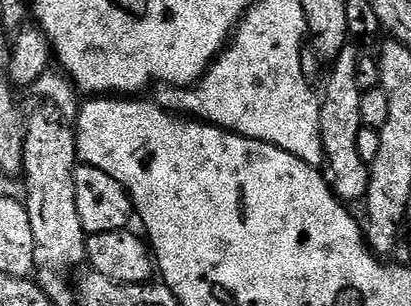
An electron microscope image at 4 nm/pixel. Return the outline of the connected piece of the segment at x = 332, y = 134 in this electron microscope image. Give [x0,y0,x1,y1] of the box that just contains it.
[319,45,371,205]

